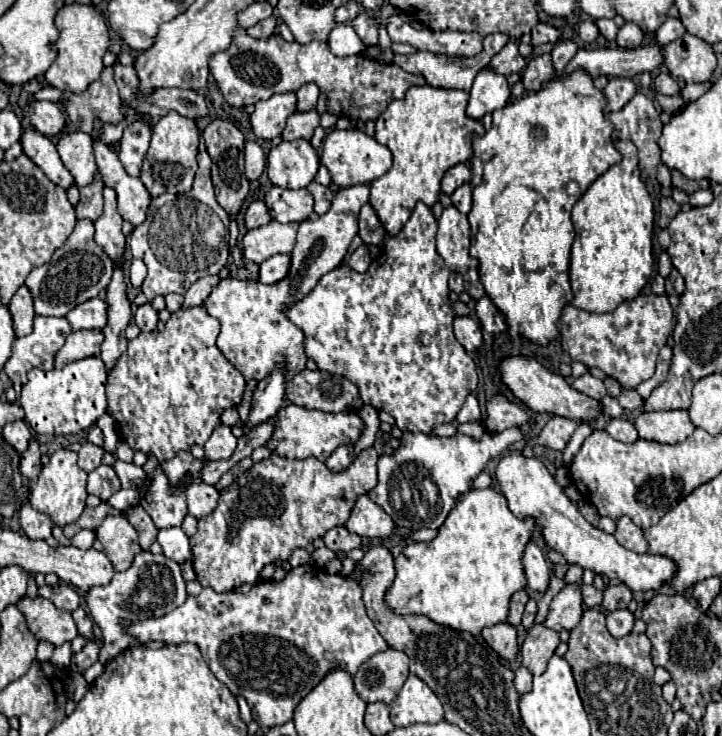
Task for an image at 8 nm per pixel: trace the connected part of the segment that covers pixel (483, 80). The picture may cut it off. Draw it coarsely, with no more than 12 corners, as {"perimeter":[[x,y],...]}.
{"perimeter":[[482,68],[466,114],[480,120],[510,98],[506,76]]}

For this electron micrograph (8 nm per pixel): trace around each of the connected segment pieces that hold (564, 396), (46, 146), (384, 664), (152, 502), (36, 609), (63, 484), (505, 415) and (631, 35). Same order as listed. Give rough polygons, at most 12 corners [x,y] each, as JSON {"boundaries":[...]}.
{"boundaries":[[[506,358],[502,382],[534,412],[594,422],[598,400],[532,358]],[[22,132],[24,154],[60,188],[74,186],[48,136]],[[394,648],[358,668],[364,702],[394,702],[410,658]],[[160,468],[148,474],[140,504],[158,530],[180,526],[185,491]],[[24,596],[16,606],[38,642],[78,636],[72,614],[52,600]],[[58,450],[30,490],[34,510],[64,528],[86,506],[78,454]],[[496,394],[486,404],[484,428],[498,434],[522,428],[530,416],[518,402]],[[626,22],[616,42],[620,48],[638,48],[642,32],[636,24]]]}

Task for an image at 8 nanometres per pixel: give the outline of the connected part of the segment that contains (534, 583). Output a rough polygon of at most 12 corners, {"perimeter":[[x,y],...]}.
{"perimeter":[[534,542],[524,548],[528,590],[544,592],[550,568]]}

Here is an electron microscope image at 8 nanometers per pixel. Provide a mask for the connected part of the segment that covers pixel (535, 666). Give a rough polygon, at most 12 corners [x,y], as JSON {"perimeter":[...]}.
{"perimeter":[[534,624],[522,644],[522,664],[546,670],[560,644],[558,632]]}

